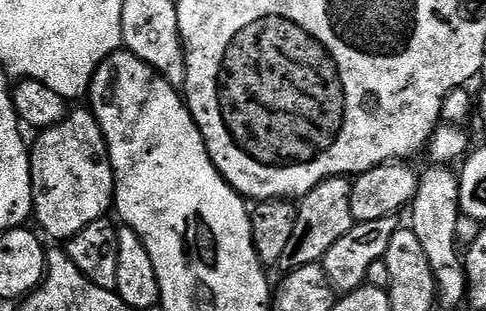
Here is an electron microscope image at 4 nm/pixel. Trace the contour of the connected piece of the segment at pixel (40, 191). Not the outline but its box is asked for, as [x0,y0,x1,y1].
[29,109,115,241]

